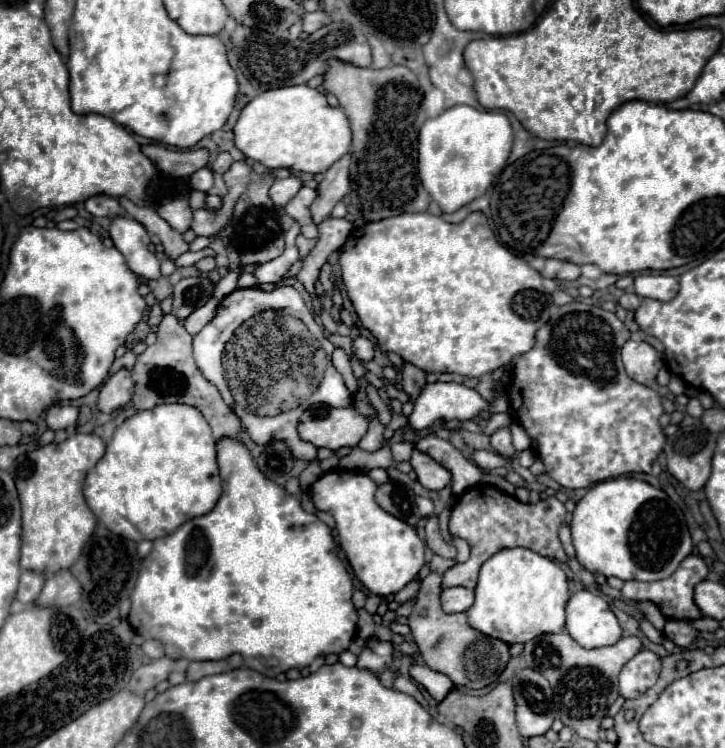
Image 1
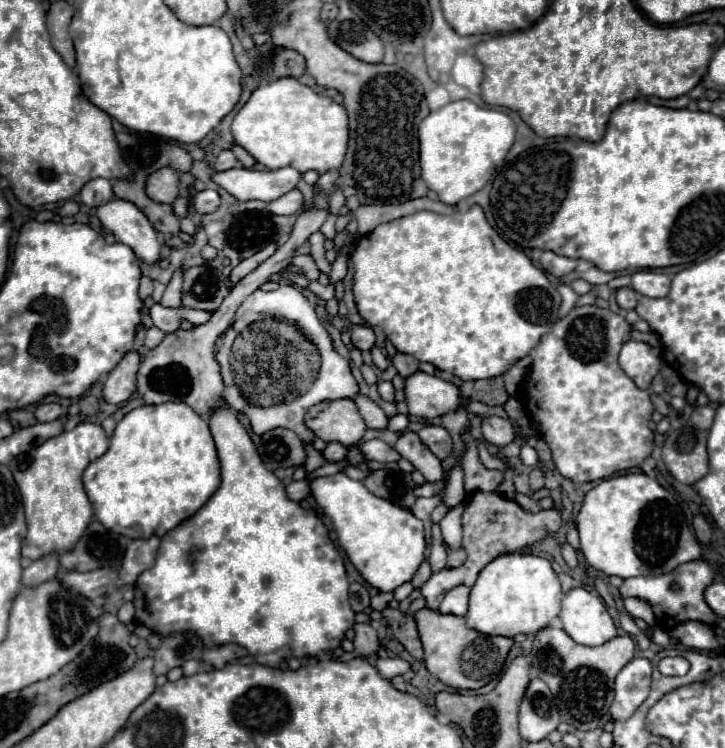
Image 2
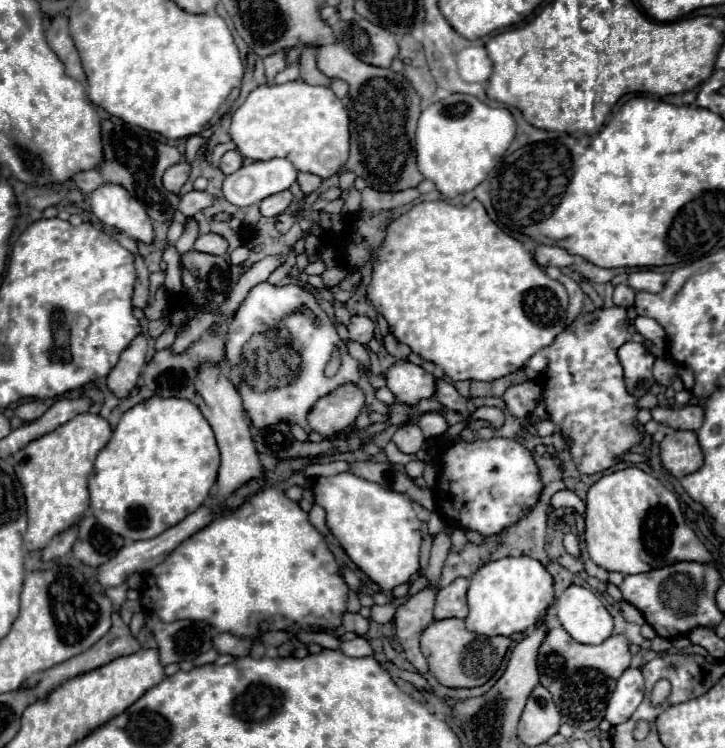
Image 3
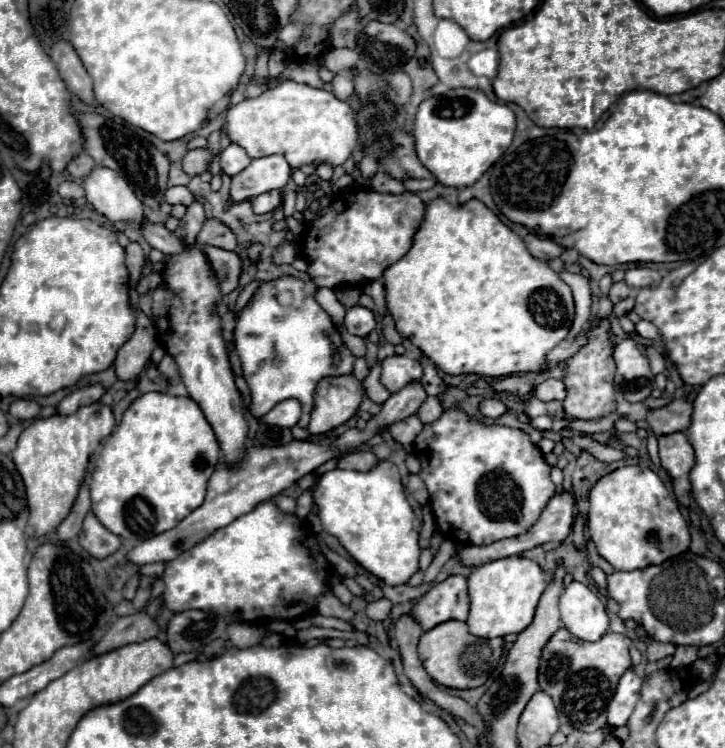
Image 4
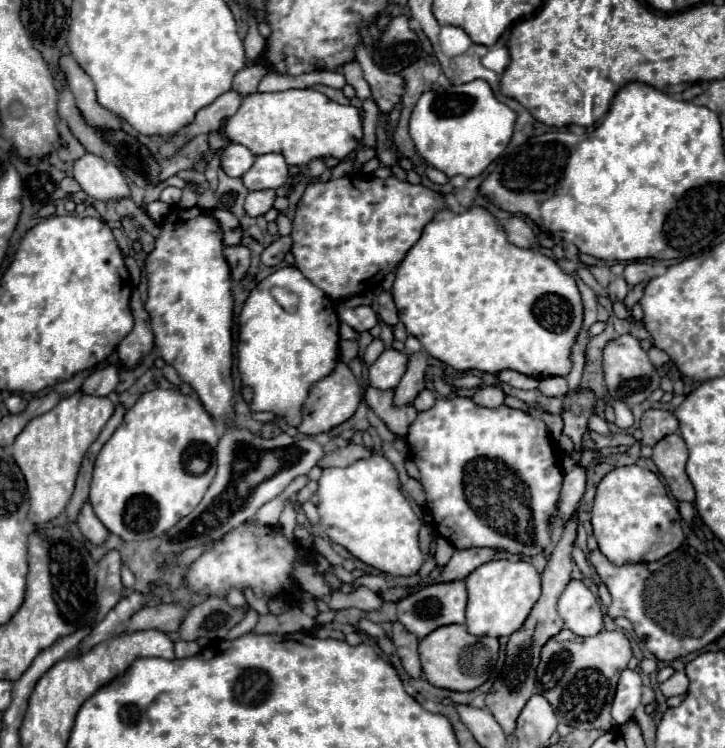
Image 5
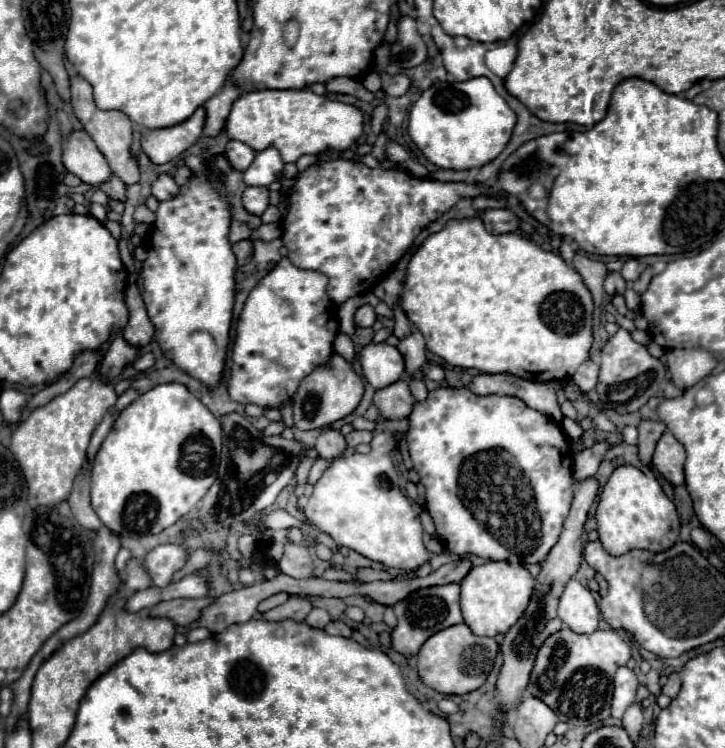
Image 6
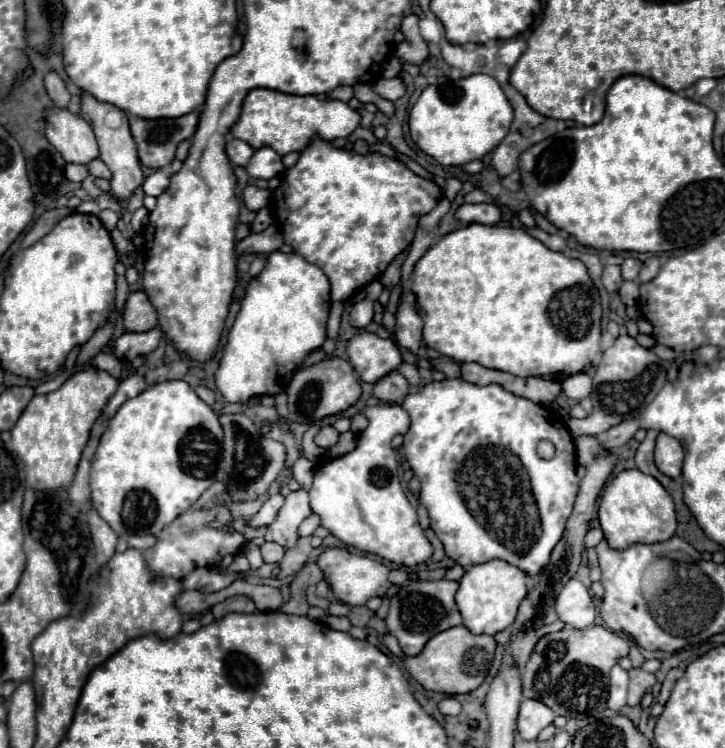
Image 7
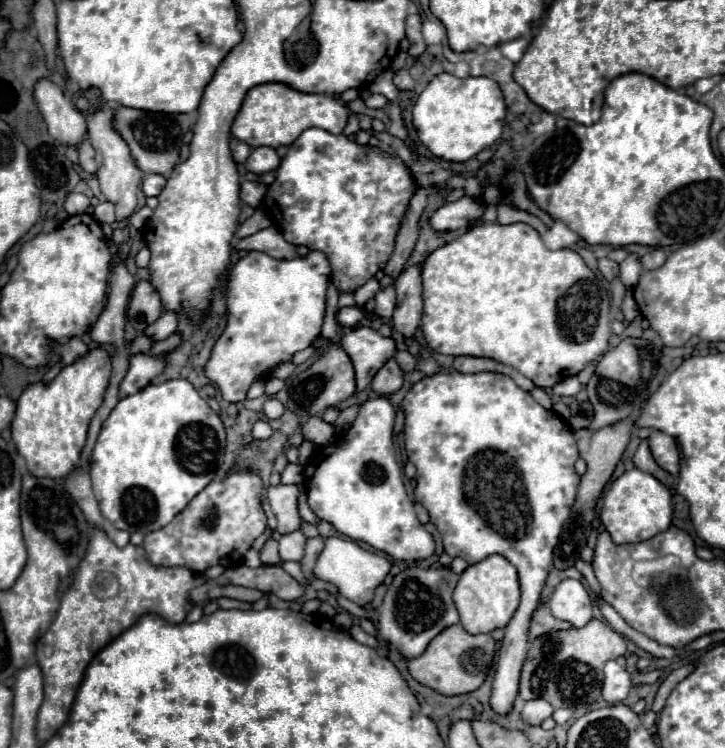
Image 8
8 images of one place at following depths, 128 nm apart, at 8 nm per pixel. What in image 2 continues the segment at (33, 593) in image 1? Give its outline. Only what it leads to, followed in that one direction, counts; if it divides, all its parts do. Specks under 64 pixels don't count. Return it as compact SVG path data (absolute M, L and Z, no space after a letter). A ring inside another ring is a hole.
M50 552L48 556L42 556L40 560L34 560L22 574L22 584L24 586L38 586L50 578L56 576L56 572L60 570L60 562L58 562L58 552Z

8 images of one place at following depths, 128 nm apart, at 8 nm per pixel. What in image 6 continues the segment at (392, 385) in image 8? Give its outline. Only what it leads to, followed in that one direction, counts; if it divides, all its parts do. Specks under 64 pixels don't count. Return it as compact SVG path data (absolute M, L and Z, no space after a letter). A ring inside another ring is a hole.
M400 378L398 382L390 384L388 388L380 388L374 394L374 404L384 418L404 418L412 412L412 394L408 388L408 380Z

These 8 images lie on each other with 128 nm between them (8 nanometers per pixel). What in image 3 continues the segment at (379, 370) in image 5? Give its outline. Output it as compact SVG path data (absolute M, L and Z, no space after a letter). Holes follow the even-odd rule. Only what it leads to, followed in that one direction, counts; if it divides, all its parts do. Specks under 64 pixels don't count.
M404 360L388 368L386 386L396 396L398 402L416 404L422 398L432 398L434 388L436 388L436 378L424 372L422 366L416 366Z

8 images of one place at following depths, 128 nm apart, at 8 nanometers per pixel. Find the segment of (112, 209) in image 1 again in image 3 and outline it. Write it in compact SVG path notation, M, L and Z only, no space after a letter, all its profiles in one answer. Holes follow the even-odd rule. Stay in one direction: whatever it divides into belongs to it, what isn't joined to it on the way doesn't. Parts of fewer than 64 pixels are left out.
M84 170L84 172L78 172L78 174L74 174L72 180L76 182L76 186L78 186L84 194L90 194L90 192L94 192L98 186L104 184L104 178L100 176L98 170Z

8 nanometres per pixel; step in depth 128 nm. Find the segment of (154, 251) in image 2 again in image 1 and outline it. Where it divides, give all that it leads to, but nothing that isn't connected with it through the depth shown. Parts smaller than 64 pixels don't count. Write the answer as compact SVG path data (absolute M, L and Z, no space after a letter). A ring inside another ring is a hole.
M128 216L112 218L110 238L114 246L126 256L128 268L136 276L144 280L160 278L160 260L154 252L150 252L150 234L140 222Z

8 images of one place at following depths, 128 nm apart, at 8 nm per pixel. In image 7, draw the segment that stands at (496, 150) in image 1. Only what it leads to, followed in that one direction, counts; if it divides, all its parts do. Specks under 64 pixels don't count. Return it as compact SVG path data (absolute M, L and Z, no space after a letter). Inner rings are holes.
M474 74L460 80L448 80L440 78L436 84L430 84L416 104L410 110L410 136L416 142L420 150L430 154L436 162L444 166L464 166L472 160L484 158L488 152L492 152L502 138L508 134L508 128L512 124L512 106L506 100L502 88L492 76L486 74Z

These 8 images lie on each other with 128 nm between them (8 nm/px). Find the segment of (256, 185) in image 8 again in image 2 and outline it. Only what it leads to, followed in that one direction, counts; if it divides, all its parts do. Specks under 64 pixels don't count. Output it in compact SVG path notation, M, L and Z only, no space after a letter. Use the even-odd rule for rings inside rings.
M290 190L288 194L284 194L284 196L280 196L278 200L272 200L272 202L268 202L268 212L272 212L272 214L294 214L294 212L298 212L298 210L302 210L302 206L304 206L304 198L302 198L302 194L300 194L300 190Z

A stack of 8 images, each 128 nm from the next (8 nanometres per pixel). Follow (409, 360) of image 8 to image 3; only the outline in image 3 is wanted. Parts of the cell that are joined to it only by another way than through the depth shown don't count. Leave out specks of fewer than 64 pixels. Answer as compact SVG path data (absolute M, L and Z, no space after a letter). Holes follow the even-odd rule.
M426 412L418 418L418 426L422 428L424 436L430 438L438 438L448 430L448 422L444 420L444 416L440 412Z

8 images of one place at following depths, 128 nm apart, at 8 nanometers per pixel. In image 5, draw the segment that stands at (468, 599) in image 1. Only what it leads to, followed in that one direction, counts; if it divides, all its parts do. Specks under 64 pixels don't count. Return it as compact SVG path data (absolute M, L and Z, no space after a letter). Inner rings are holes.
M462 580L444 582L444 584L430 584L426 588L420 588L418 592L412 592L410 596L406 596L398 602L398 606L396 606L398 620L408 632L412 632L418 640L422 640L424 636L428 636L430 632L434 632L440 626L462 624L466 600L468 600L468 594L466 594L466 584Z

